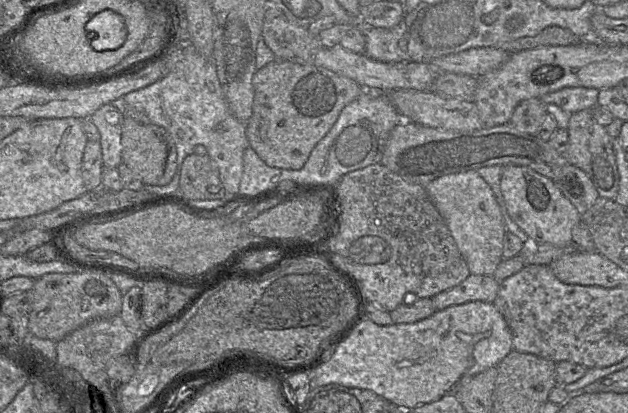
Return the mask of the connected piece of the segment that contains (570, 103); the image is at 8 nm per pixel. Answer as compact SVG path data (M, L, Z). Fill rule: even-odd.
M569 87L545 94L539 99L541 99L545 104L555 104L565 112L574 114L576 112L595 107L598 102L598 94L599 90L596 88Z

